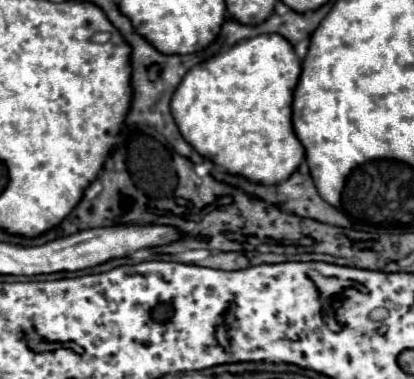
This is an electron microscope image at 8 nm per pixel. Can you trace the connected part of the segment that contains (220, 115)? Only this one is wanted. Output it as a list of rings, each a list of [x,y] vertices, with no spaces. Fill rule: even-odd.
[[[260,34],[192,68],[172,96],[172,116],[200,156],[252,184],[274,186],[290,178],[304,160],[292,130],[292,92],[298,78],[300,60],[292,44],[280,34]]]

